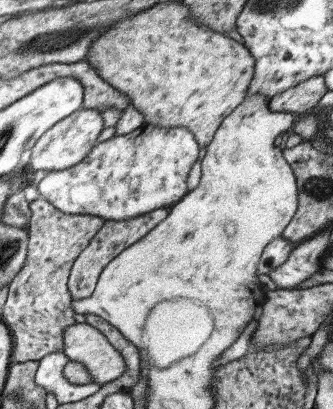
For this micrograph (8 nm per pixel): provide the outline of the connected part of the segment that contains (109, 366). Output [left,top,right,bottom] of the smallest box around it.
[64,323,126,386]

